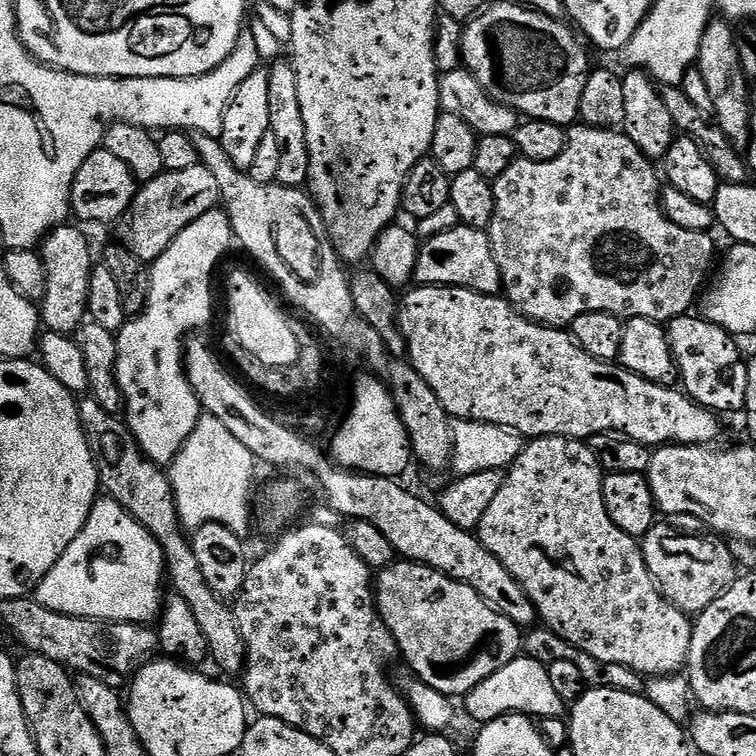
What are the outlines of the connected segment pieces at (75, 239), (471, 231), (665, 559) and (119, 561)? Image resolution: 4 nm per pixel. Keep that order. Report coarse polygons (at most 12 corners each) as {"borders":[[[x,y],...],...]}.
{"borders":[[[65,222],[42,241],[43,327],[71,337],[89,319],[92,244]],[[448,229],[421,243],[420,286],[497,295],[504,278],[487,231]],[[657,522],[644,564],[682,612],[738,579],[727,539]],[[100,498],[34,596],[67,616],[147,625],[159,541]]]}

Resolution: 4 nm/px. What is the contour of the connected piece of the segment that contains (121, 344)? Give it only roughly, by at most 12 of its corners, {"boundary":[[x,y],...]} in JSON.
{"boundary":[[223,207],[151,261],[117,333],[128,429],[161,466],[194,434],[186,341],[234,244]]}

